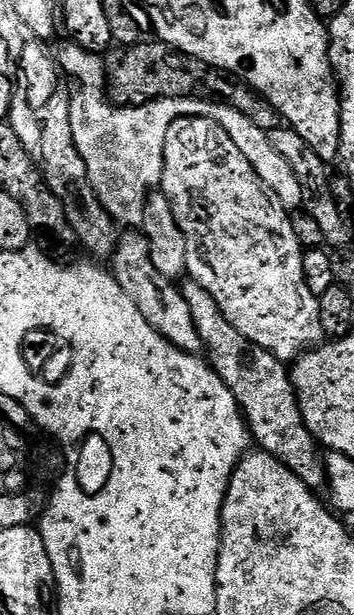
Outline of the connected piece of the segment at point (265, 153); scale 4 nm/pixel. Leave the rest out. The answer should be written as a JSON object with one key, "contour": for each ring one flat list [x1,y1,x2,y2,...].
{"contour":[[66,43,57,58,61,72,67,78,75,77,79,81,78,89,76,85,70,95,74,146,80,151,80,159,84,159,84,167,88,167,88,179,100,203,119,226,141,226,146,198,162,183,164,143,168,139,168,127,178,117,211,117,213,121,223,125,232,143,240,147,240,155,244,155,244,159,252,163,256,175,260,175,260,179,264,179,264,183,272,187,282,206,288,211,302,209,300,179,296,179,296,171,292,171,288,159,284,159,284,155,280,155,280,151,272,147,270,135,256,127,252,119,240,115,240,111,227,105,214,105,210,101,167,97,133,107,111,105,106,96,106,61,99,54,89,53,79,45]]}

